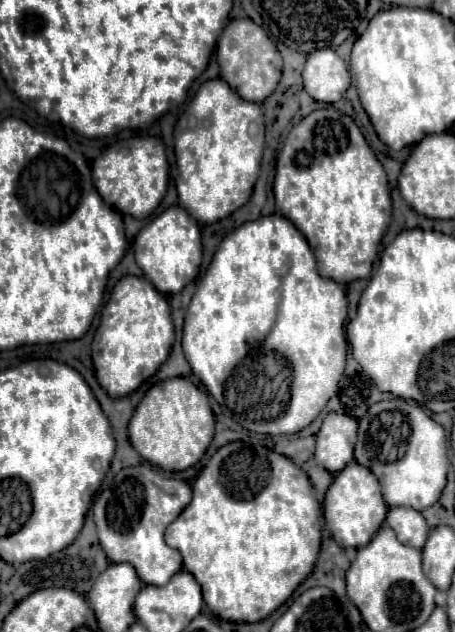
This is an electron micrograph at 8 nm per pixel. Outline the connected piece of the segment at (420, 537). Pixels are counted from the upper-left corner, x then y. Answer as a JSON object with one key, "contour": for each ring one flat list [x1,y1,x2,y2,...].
{"contour":[[403,506,389,508,385,524,395,530,397,538,403,544,415,546,415,548,423,548,423,542,427,540,427,534,429,534,429,526,425,518,421,516,421,512,413,508,403,508]]}

